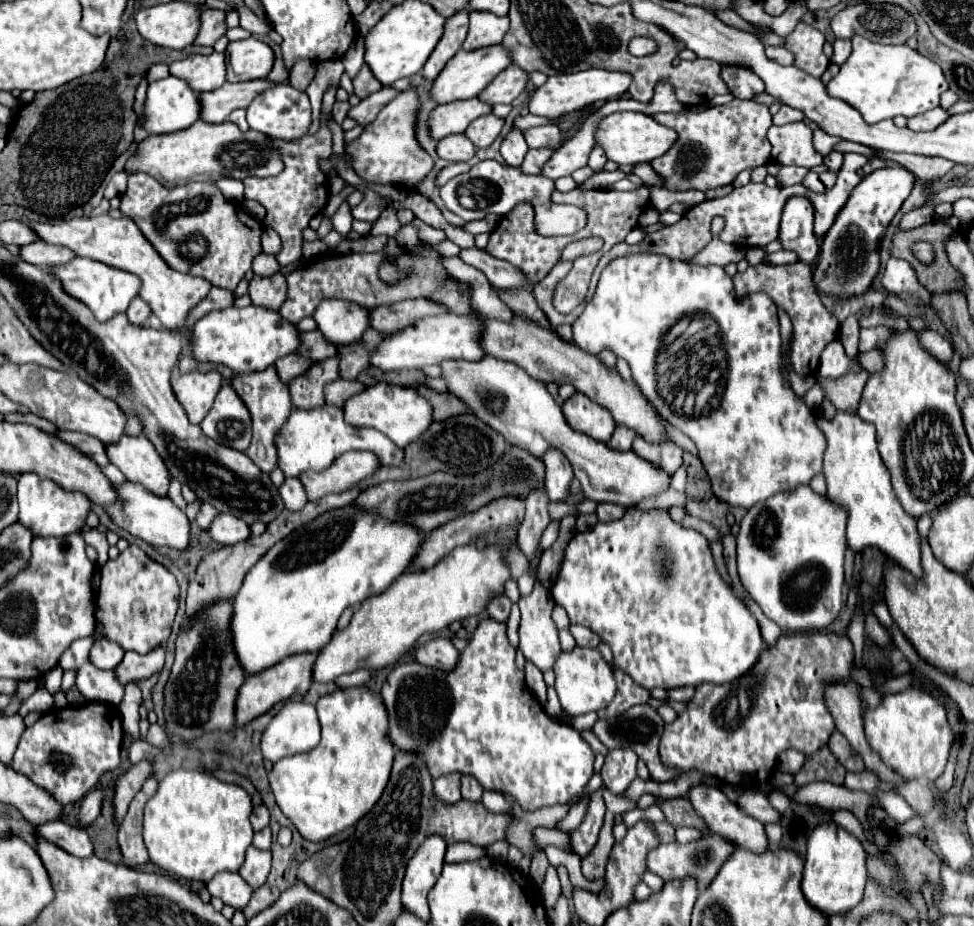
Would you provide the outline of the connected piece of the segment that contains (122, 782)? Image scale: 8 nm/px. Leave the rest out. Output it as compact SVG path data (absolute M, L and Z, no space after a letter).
M140 762L130 766L126 772L122 772L116 778L116 796L114 796L114 810L116 810L116 820L122 822L130 800L134 794L142 788L144 780L152 776L152 764L150 762Z

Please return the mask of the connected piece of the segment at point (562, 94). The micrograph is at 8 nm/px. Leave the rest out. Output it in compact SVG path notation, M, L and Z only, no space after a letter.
M588 68L588 70L582 70L582 72L574 72L574 74L552 76L552 78L546 80L546 84L542 84L540 88L534 90L528 108L530 108L530 114L538 114L538 116L546 116L546 118L558 118L566 112L584 108L586 104L602 102L610 96L618 96L618 94L628 90L630 82L632 82L632 78L628 74L600 70L600 68Z

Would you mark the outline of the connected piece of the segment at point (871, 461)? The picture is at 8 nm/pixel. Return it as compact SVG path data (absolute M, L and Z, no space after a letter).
M838 412L830 420L818 416L816 422L826 436L822 470L828 484L828 496L848 508L848 546L854 552L864 546L876 546L914 576L920 576L920 534L916 530L916 520L904 512L900 500L896 500L892 492L890 472L876 448L876 428L860 420L860 416L844 412Z

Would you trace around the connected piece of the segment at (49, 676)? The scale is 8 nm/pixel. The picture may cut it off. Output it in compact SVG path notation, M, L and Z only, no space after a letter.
M56 666L56 668L52 668L52 672L44 674L44 678L46 678L44 686L48 688L50 694L54 694L54 692L60 690L60 678L62 678L62 674L64 674L64 670L60 666Z

